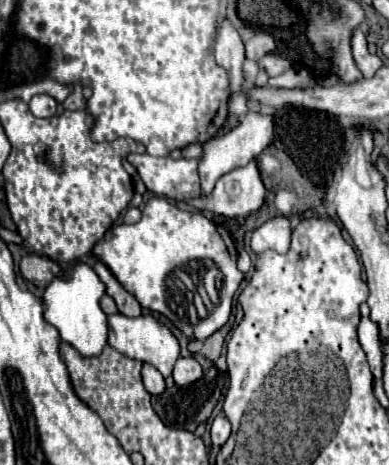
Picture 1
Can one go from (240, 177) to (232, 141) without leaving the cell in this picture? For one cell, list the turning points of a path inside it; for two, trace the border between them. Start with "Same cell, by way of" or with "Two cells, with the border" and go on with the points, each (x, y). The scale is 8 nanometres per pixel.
Two cells, with the border (207, 198), (213, 193), (215, 184), (221, 176), (228, 174), (231, 170), (235, 170), (235, 168), (247, 165), (252, 159), (257, 159)

